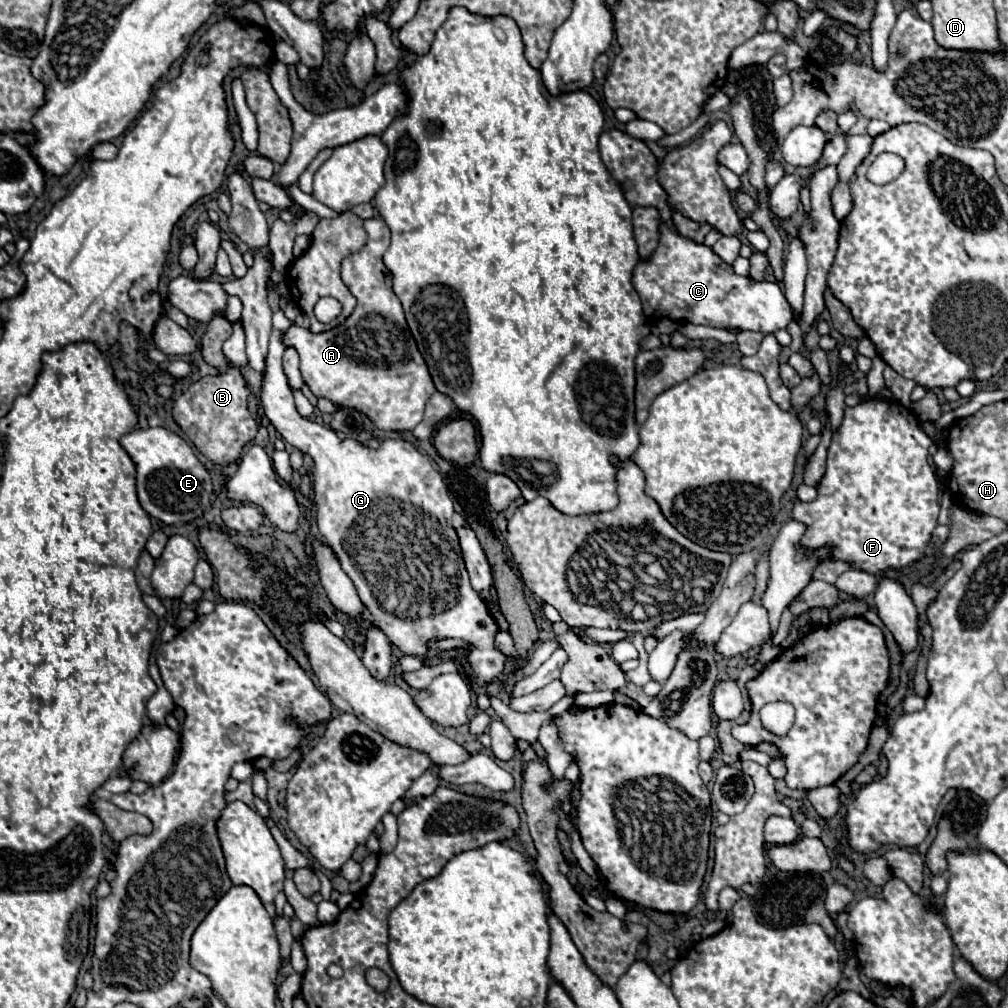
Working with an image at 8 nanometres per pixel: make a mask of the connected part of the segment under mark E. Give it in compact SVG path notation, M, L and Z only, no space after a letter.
M167 428L133 430L121 438L121 446L137 466L137 496L141 508L165 522L191 522L201 518L213 496L213 482L207 468L197 460L191 446Z

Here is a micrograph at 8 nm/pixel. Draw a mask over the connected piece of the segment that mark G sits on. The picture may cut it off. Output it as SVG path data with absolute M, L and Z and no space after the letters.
M273 352L271 358L267 356L259 400L263 414L281 434L281 438L313 458L313 490L319 530L325 536L327 546L337 556L345 574L353 580L361 602L373 614L375 622L387 634L387 638L401 652L413 656L421 656L425 652L425 642L429 638L465 638L473 642L475 658L471 662L471 668L477 676L477 682L491 682L499 678L497 672L503 672L505 664L505 656L493 648L493 638L499 628L487 612L483 600L479 600L479 596L475 596L475 590L469 586L459 540L451 526L453 502L449 498L450 491L433 466L431 458L421 454L413 442L403 438L387 438L377 450L357 444L353 438L339 440L331 428L299 416L277 352Z

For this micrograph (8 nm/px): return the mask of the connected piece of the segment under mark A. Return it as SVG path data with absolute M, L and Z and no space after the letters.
M381 218L363 224L369 234L367 244L341 262L341 280L357 298L353 314L339 328L323 334L311 334L291 324L281 342L285 348L297 350L303 380L317 398L363 412L383 432L413 430L423 420L425 404L435 386L407 328L401 302L391 290L391 272L381 260L389 248L391 232Z

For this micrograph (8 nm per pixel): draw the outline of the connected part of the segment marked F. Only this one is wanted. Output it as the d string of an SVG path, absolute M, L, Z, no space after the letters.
M867 398L853 408L847 406L843 422L835 430L831 446L827 450L827 470L825 470L825 476L821 478L821 482L817 484L817 498L813 502L795 502L795 506L793 506L793 520L803 522L807 526L807 530L801 538L801 546L807 550L817 550L817 548L823 548L829 544L831 560L843 560L851 568L863 570L863 572L873 574L873 576L883 576L887 570L899 570L899 568L907 568L907 566L919 562L925 556L923 552L931 540L933 530L937 528L937 516L941 510L941 506L939 506L939 482L937 482L935 470L929 464L929 446L931 446L931 438L925 436L925 432L919 428L915 418L901 406L895 406L895 404L879 400L879 398Z

